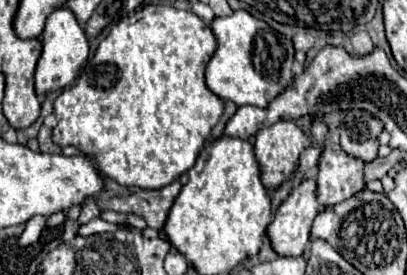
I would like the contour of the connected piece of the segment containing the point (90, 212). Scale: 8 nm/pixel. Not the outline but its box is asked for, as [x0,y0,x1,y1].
[78,200,100,224]

